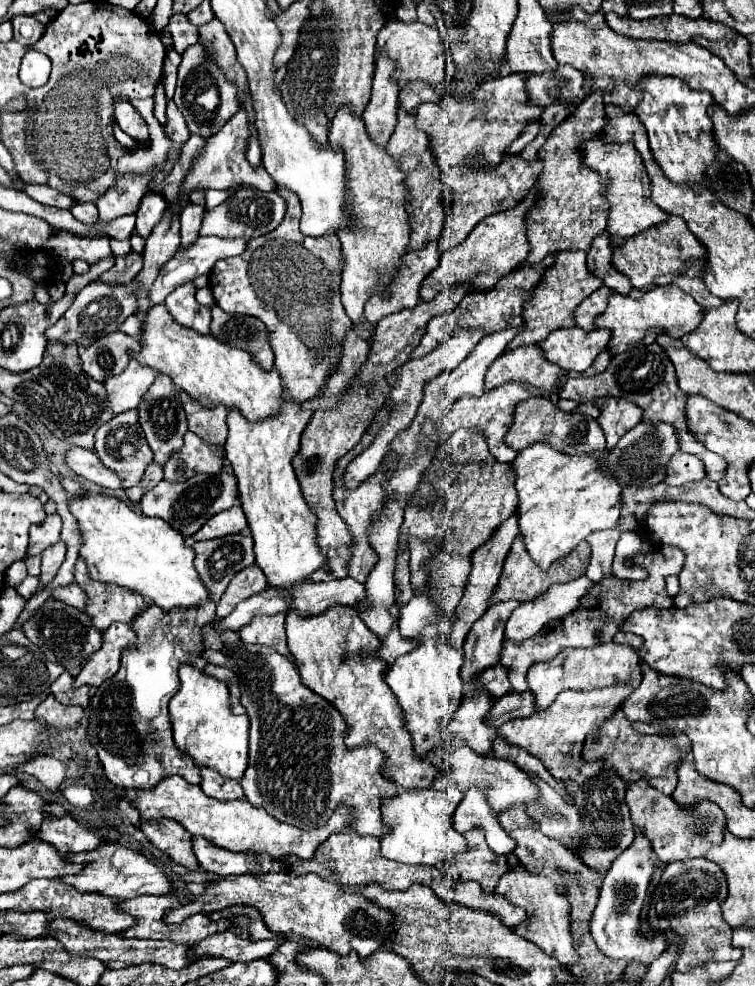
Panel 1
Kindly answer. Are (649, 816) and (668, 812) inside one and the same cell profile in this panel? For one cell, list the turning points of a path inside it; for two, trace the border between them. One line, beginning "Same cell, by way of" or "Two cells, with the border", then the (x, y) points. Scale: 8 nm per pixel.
Same cell, by way of (657, 817)

